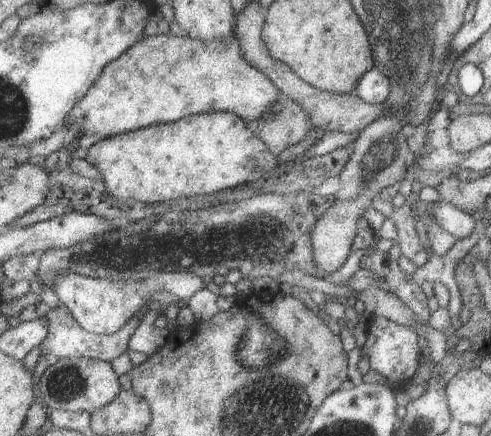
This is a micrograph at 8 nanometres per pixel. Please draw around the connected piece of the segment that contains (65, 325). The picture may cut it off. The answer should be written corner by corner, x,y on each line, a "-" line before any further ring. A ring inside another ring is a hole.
59,304
51,309
46,315
50,321
49,335
43,342
41,348
42,355
46,355
49,364
54,364
62,357
78,357
85,359
98,359
101,361
113,362
120,355
123,355
129,349
129,342
132,335
137,331
137,328
144,318
144,314
148,312
146,305
138,314
134,315
120,331
111,335
99,335
93,332
88,332
78,321
74,313
64,304

